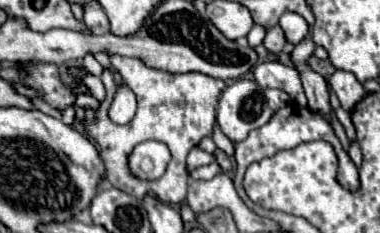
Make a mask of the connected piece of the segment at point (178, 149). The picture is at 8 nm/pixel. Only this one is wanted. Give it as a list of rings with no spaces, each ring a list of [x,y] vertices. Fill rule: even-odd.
[[[111,56],[111,62],[115,70],[121,74],[123,84],[129,86],[137,98],[137,112],[135,118],[129,124],[115,124],[109,120],[107,112],[115,98],[117,84],[109,70],[103,72],[101,80],[107,88],[107,98],[101,102],[101,108],[97,110],[97,122],[85,122],[87,132],[91,138],[99,144],[99,154],[107,166],[107,180],[111,186],[129,192],[135,198],[143,198],[145,194],[151,194],[167,204],[181,204],[187,196],[187,164],[185,158],[191,148],[199,144],[201,138],[213,136],[215,126],[215,106],[217,100],[225,88],[223,80],[199,74],[199,72],[187,72],[187,74],[171,74],[167,70],[149,68],[141,58],[127,58],[127,56]],[[145,140],[157,140],[169,146],[171,150],[171,162],[167,166],[167,172],[157,180],[137,180],[129,172],[129,152]]]

